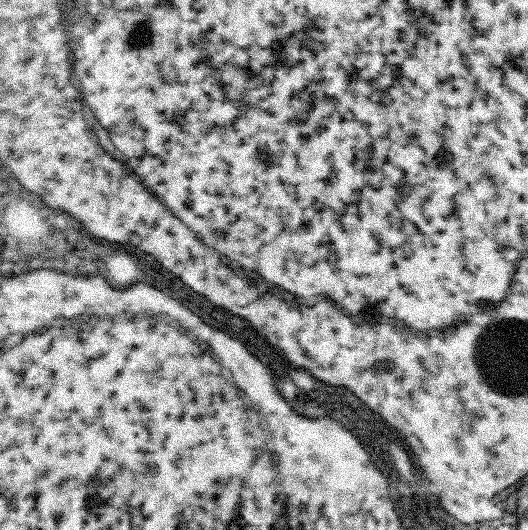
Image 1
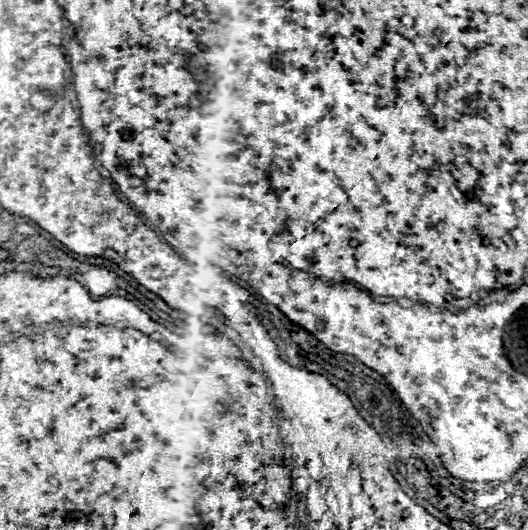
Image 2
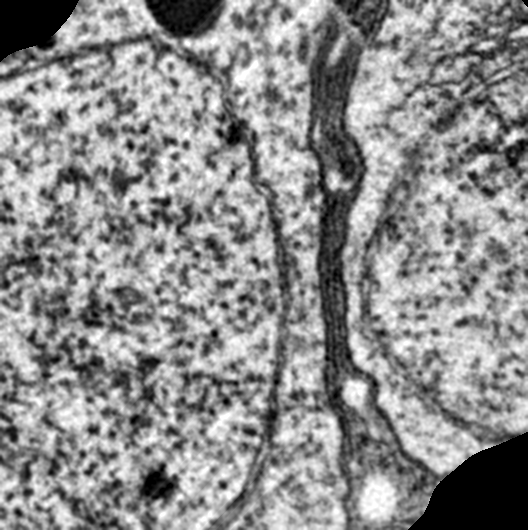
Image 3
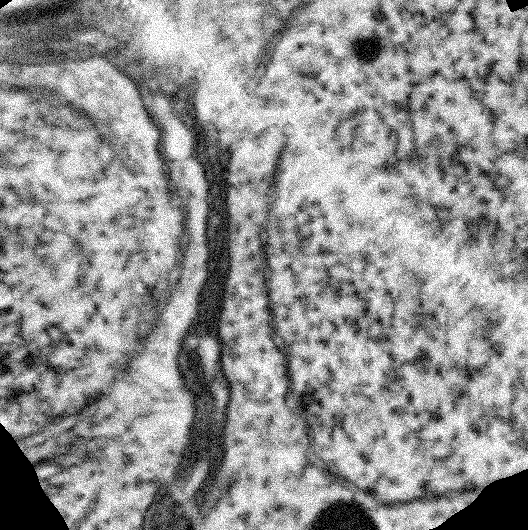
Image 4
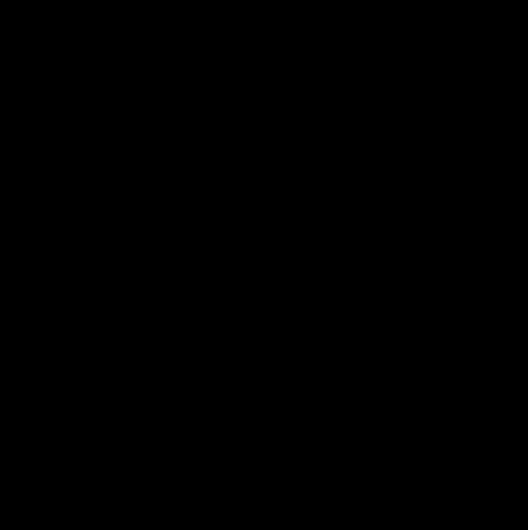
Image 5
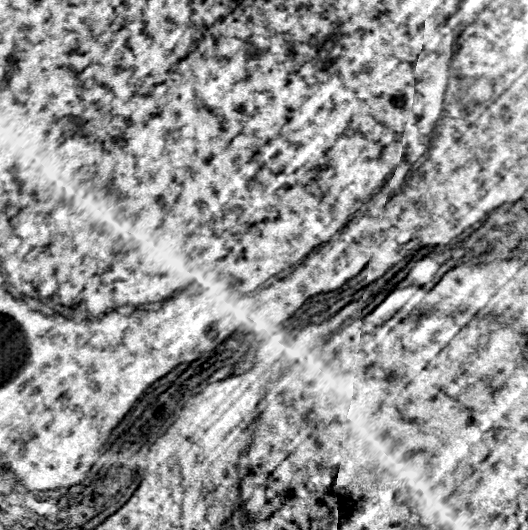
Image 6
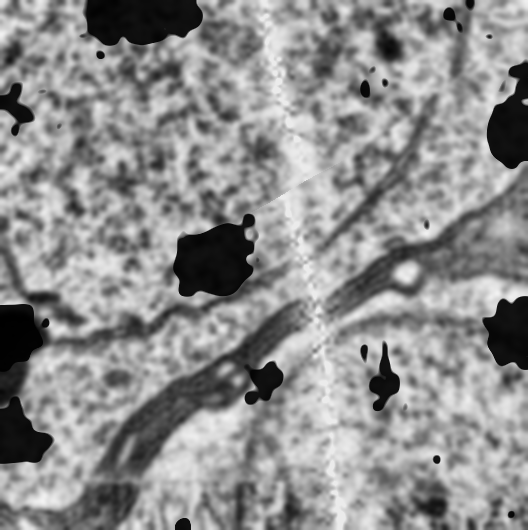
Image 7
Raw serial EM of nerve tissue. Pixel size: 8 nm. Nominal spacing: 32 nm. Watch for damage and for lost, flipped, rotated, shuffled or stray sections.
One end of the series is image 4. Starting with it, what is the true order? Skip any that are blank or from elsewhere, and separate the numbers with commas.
4, 3, 1, 7, 2, 6

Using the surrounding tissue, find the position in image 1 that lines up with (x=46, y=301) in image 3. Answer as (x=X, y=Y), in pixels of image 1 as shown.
(x=356, y=60)

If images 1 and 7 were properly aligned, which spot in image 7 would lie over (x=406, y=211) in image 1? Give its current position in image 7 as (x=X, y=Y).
(x=119, y=206)

